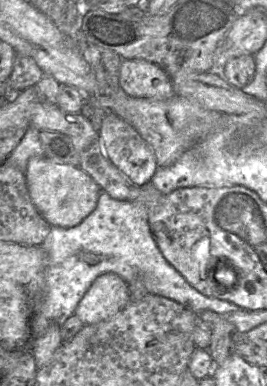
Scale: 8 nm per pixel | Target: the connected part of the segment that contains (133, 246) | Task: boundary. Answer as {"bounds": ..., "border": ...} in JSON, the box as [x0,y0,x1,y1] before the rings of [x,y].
{"bounds":[31,184,241,339],"border":[[[152,184],[141,186],[141,194],[135,201],[121,201],[111,198],[107,192],[100,191],[96,208],[80,224],[71,228],[51,227],[44,242],[40,245],[47,255],[47,266],[44,272],[44,293],[40,307],[31,323],[32,339],[44,334],[52,323],[62,325],[74,314],[75,309],[94,280],[105,273],[114,273],[126,283],[132,279],[141,279],[149,294],[163,296],[173,300],[195,313],[211,310],[219,315],[241,310],[231,302],[208,297],[193,288],[184,277],[172,267],[158,249],[148,223],[149,207],[152,207],[162,195]]]}

